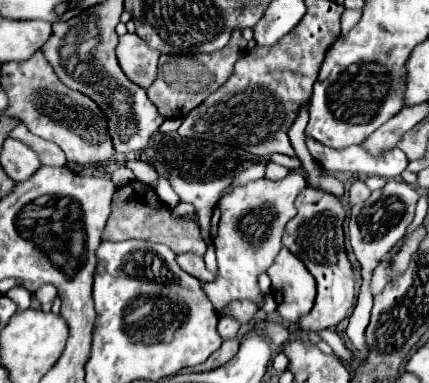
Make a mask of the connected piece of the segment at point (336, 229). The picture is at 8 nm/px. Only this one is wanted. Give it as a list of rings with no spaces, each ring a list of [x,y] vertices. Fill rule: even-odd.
[[[306,186],[296,198],[296,210],[298,214],[284,228],[282,244],[306,264],[306,268],[316,278],[316,284],[320,286],[314,308],[306,316],[302,316],[298,324],[300,330],[316,332],[336,326],[340,320],[346,318],[348,310],[354,306],[356,282],[344,248],[344,232],[342,232],[344,208],[336,196],[330,196],[320,188]]]

